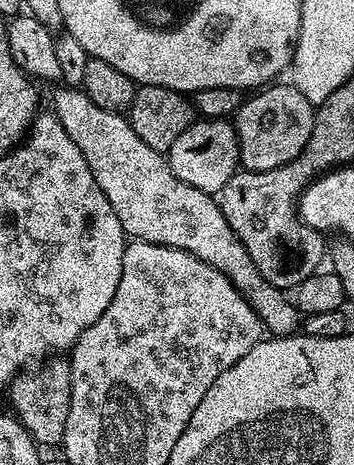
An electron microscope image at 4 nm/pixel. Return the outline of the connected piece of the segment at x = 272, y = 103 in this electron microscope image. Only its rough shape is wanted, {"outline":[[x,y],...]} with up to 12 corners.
{"outline":[[293,84],[233,115],[241,169],[280,168],[310,143],[314,107]]}

